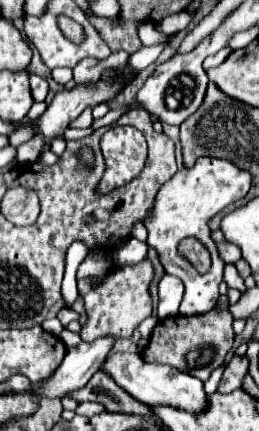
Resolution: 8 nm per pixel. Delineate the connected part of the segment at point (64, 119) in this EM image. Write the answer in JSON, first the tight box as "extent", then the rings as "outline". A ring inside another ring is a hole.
{"extent":[29,80,123,152],"outline":[[[99,80],[97,84],[79,84],[73,90],[57,92],[49,108],[29,124],[33,128],[33,136],[43,136],[45,140],[41,152],[49,152],[55,138],[65,138],[65,130],[69,128],[69,124],[87,106],[113,100],[121,92],[121,86],[123,84],[109,84]]]}

